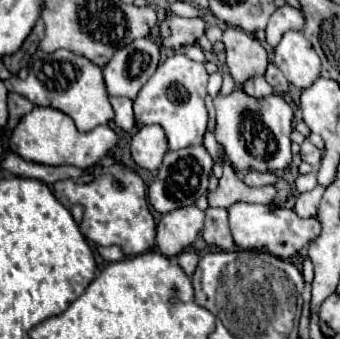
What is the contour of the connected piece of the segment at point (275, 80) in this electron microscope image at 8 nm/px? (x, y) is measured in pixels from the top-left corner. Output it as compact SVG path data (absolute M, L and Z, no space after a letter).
M274 64L268 66L268 70L266 70L266 80L268 80L268 84L274 88L276 94L288 94L290 84L288 84L288 80L284 78L284 74L280 72L278 66L274 66Z

